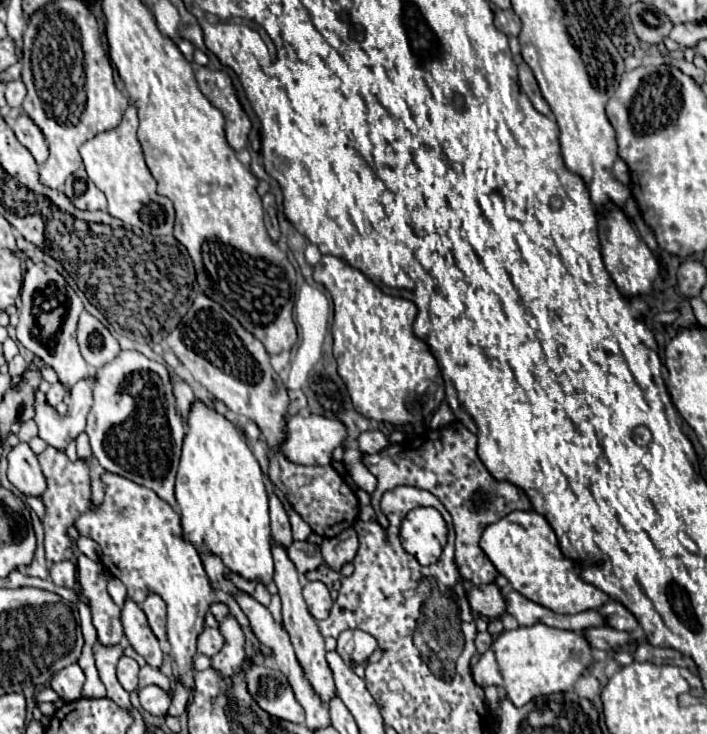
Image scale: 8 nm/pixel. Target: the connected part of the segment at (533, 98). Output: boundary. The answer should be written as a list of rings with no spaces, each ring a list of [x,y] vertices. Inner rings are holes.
[[[519,63],[517,71],[519,71],[519,85],[521,85],[521,91],[525,91],[525,95],[529,97],[529,101],[533,103],[533,107],[535,107],[539,113],[543,113],[543,115],[547,115],[547,117],[551,119],[553,113],[551,113],[549,105],[545,103],[545,99],[543,99],[539,87],[537,87],[537,81],[535,81],[533,71],[529,69],[529,65],[527,65],[527,63]]]

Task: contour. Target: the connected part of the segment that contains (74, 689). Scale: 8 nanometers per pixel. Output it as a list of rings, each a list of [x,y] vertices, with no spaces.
[[[77,663],[61,669],[51,679],[51,687],[55,689],[55,693],[67,703],[81,698],[83,683],[85,683],[85,673]]]

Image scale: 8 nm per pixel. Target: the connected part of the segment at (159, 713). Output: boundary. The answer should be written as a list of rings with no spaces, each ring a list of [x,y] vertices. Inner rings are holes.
[[[147,685],[139,689],[139,701],[141,701],[141,707],[155,717],[163,717],[171,705],[169,695],[157,685]]]

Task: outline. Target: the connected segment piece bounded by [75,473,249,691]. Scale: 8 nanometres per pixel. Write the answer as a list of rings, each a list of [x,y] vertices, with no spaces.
[[[103,473],[103,483],[105,501],[99,507],[91,509],[87,515],[81,515],[75,521],[75,527],[79,535],[91,537],[99,543],[101,563],[113,577],[123,581],[131,600],[138,604],[149,593],[159,593],[167,603],[167,639],[171,645],[169,655],[175,663],[173,675],[183,683],[185,689],[195,691],[195,645],[199,633],[203,633],[205,629],[205,615],[211,611],[211,605],[227,605],[229,613],[239,621],[239,625],[243,625],[243,629],[249,625],[247,615],[229,593],[211,589],[211,581],[207,581],[201,557],[197,549],[183,539],[179,515],[169,503],[159,499],[151,489],[141,487],[115,473]]]

